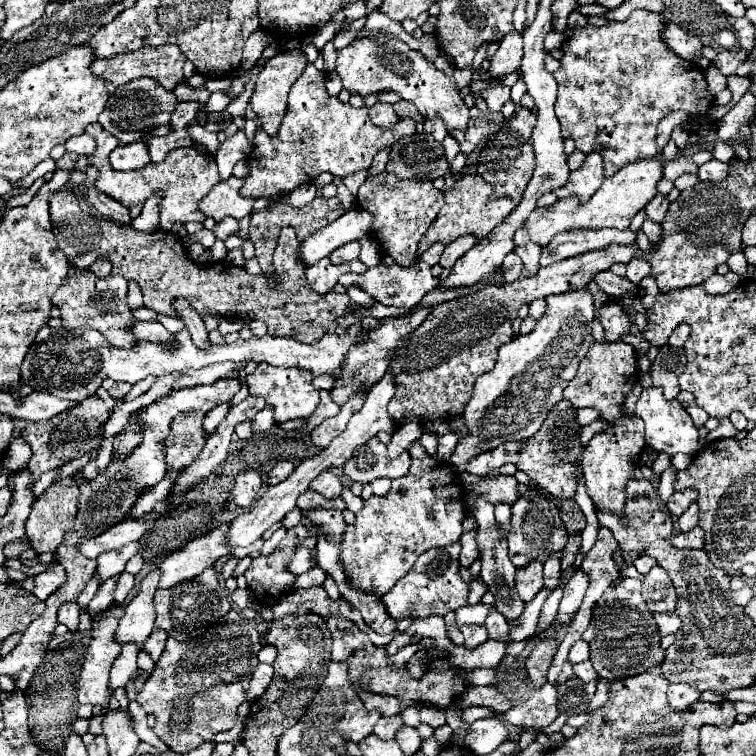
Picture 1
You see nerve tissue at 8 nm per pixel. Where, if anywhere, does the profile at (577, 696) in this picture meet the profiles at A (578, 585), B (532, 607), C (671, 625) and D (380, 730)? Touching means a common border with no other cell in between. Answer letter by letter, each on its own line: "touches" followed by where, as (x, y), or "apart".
A: apart
B: apart
C: apart
D: apart

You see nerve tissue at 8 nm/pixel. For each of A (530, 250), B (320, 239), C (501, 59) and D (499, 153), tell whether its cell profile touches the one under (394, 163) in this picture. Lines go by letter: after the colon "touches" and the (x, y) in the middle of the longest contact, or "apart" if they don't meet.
A: apart
B: apart
C: apart
D: apart

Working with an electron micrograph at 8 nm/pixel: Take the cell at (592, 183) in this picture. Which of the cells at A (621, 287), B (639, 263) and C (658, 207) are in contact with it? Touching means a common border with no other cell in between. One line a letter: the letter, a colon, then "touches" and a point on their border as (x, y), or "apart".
A: apart
B: apart
C: apart

